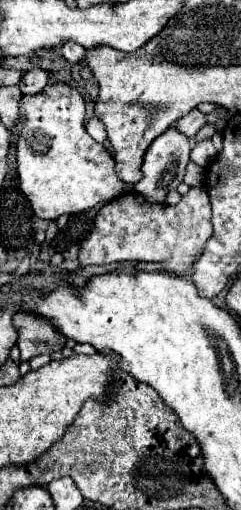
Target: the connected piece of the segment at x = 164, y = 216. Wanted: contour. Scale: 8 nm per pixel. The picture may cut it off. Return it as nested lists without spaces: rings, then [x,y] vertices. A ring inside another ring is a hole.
[[[200,185],[182,195],[176,205],[148,203],[140,193],[122,193],[100,209],[90,235],[82,243],[78,261],[82,265],[110,265],[122,261],[158,263],[160,271],[186,277],[208,237],[212,237],[210,199]]]

